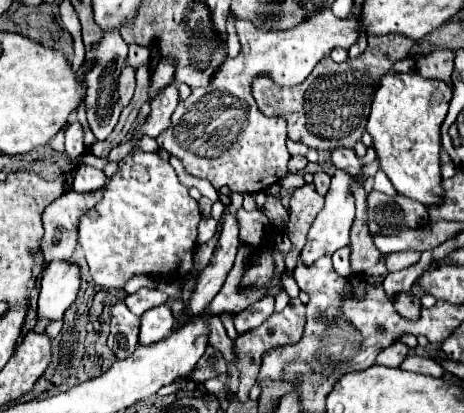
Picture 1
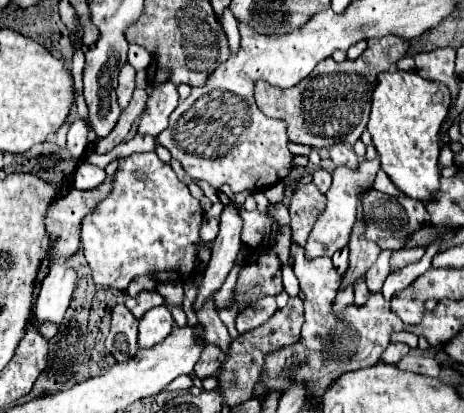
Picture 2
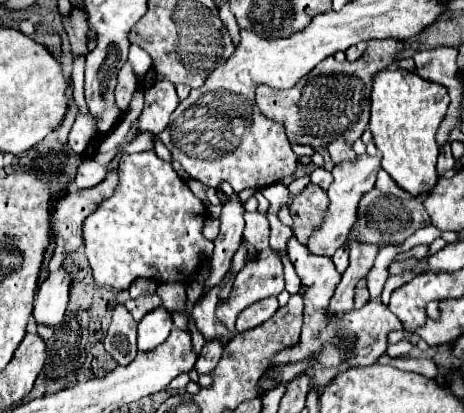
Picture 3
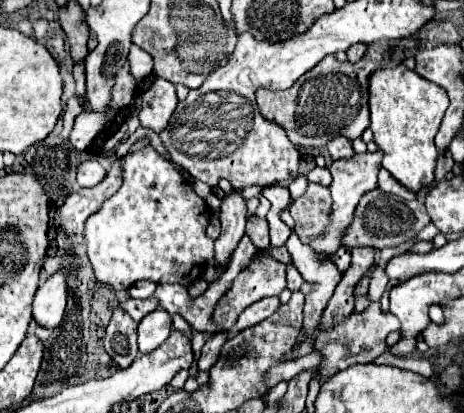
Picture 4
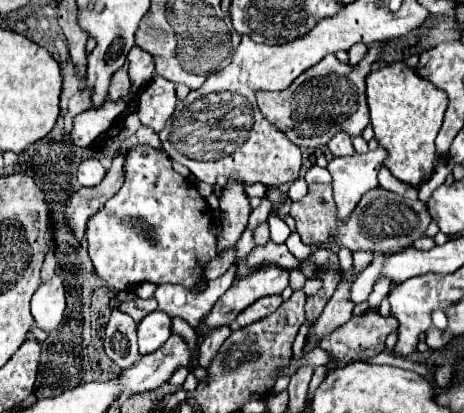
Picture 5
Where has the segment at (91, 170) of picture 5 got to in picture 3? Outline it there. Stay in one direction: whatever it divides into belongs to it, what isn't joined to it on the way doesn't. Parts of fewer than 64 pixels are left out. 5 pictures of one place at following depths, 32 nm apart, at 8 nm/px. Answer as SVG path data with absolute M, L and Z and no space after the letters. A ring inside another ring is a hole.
M82 160L82 164L78 166L76 172L76 184L78 188L92 188L96 184L100 184L106 178L106 168L96 164L94 160Z

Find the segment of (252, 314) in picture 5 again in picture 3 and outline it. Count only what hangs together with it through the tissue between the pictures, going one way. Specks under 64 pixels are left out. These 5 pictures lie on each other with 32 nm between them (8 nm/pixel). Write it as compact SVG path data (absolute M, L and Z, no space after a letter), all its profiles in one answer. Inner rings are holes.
M274 296L258 300L256 304L252 304L250 308L246 308L244 312L240 312L238 320L236 320L236 328L238 332L244 332L248 328L256 328L262 322L266 322L274 312L278 310L278 300Z

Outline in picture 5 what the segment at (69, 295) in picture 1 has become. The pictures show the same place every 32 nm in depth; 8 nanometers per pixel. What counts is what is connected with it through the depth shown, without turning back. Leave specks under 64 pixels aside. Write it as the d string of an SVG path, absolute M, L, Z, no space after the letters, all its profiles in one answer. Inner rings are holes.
M54 276L36 290L32 298L32 316L42 330L52 332L60 326L64 318L64 308L66 308L64 282L60 276Z

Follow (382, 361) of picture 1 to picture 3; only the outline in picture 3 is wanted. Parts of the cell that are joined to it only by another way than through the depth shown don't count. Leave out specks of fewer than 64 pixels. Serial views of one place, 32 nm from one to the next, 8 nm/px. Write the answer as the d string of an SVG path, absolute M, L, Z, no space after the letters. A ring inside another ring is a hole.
M398 342L398 344L390 344L390 346L388 346L386 356L390 356L390 358L402 358L402 356L406 356L410 350L412 350L412 344L410 344L410 342Z

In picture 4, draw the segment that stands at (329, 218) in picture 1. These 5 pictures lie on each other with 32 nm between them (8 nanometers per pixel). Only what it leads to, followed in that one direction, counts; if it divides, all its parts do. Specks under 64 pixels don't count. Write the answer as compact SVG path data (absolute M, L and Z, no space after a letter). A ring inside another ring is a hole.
M366 152L366 154L356 154L350 160L336 160L330 166L330 174L334 178L332 184L330 184L330 196L332 196L330 222L328 222L328 228L308 244L316 254L334 254L342 246L344 232L346 232L348 224L352 222L354 210L358 206L358 200L368 190L376 188L376 176L378 176L378 170L380 170L380 162L382 162L382 152L374 152L374 154Z

